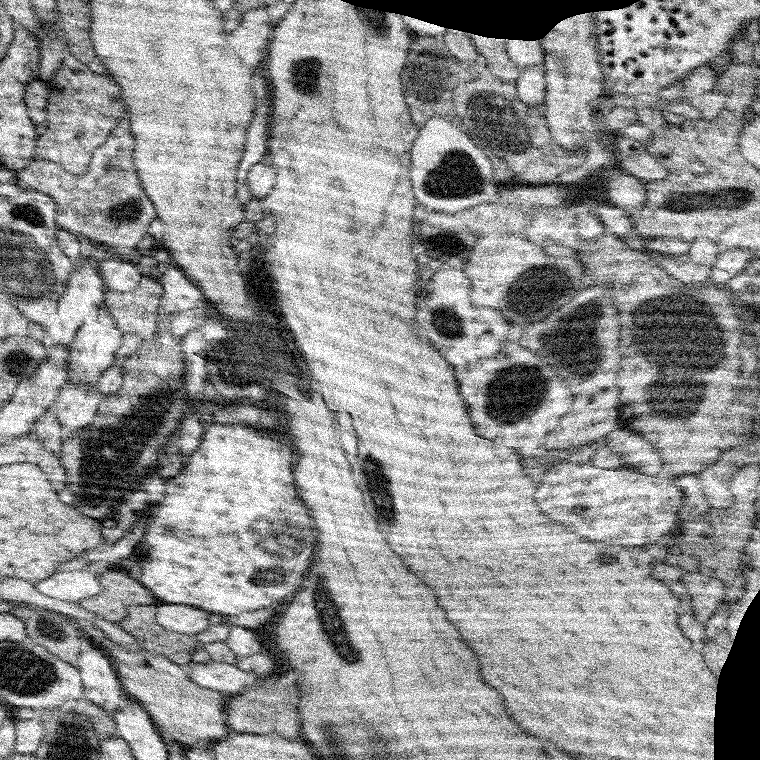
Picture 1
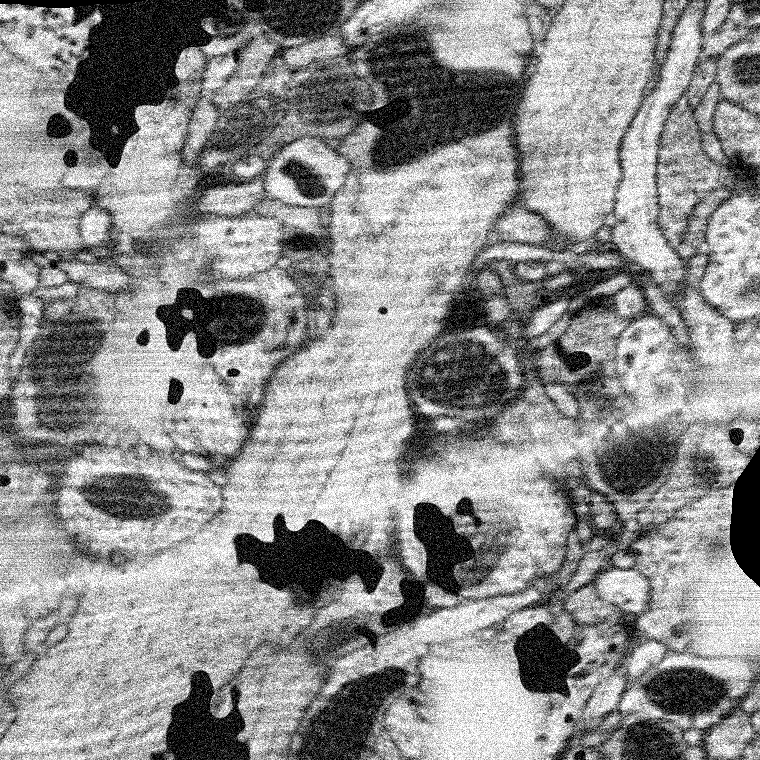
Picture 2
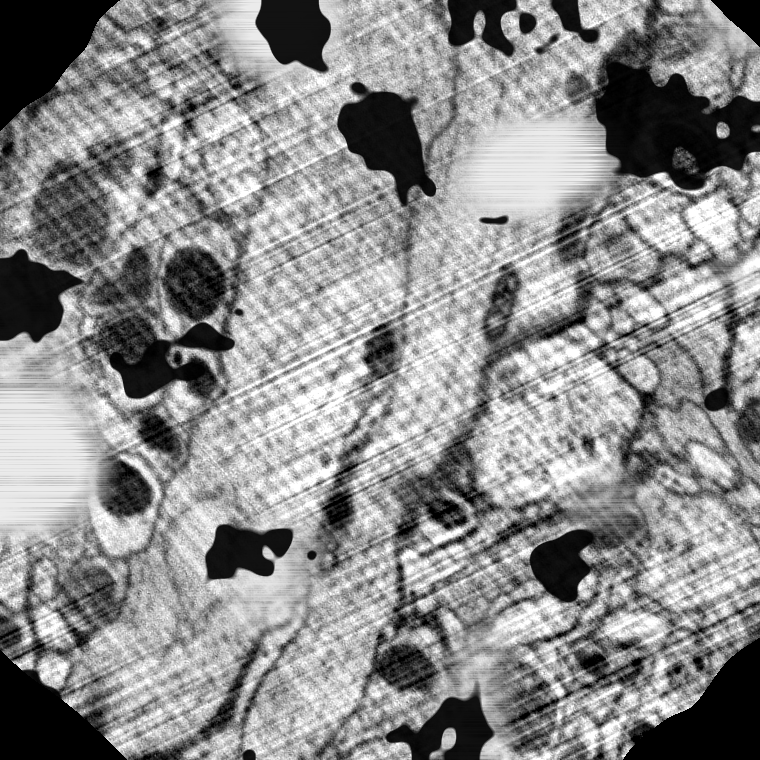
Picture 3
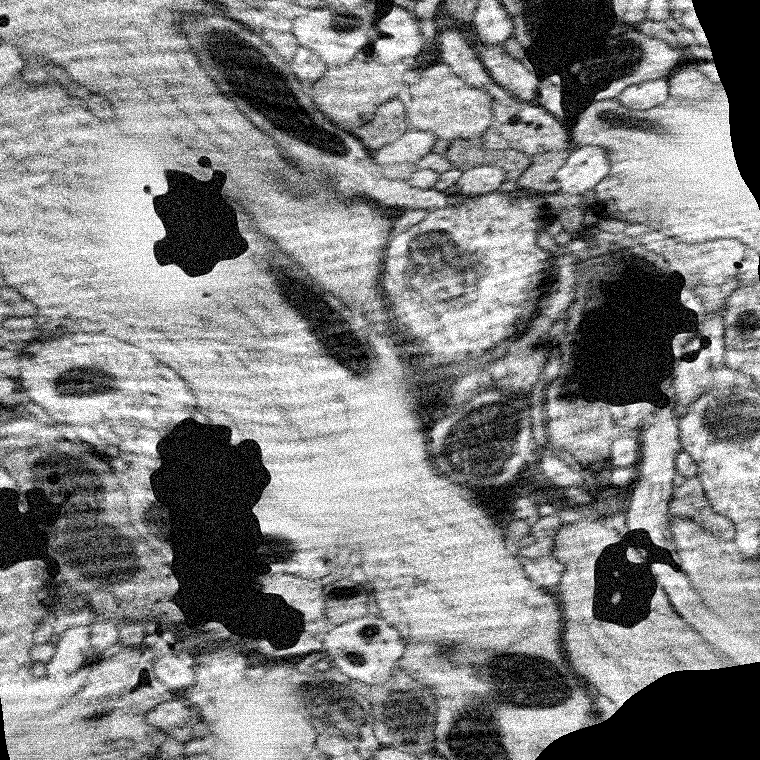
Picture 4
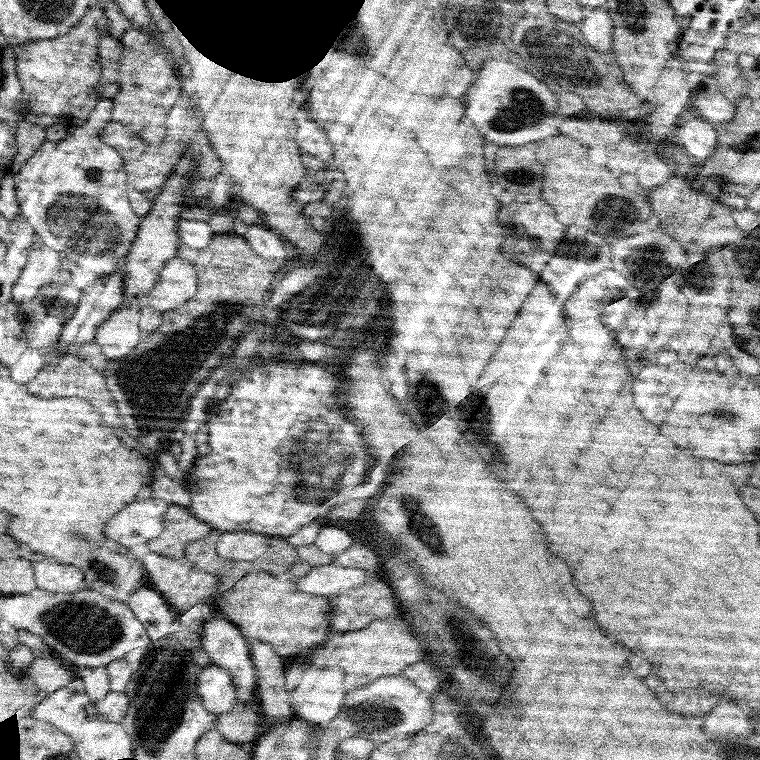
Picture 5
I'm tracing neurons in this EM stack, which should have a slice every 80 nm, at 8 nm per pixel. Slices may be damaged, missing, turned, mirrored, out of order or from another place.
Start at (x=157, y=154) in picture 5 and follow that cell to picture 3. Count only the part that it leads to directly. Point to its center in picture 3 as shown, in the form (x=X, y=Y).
(x=410, y=690)

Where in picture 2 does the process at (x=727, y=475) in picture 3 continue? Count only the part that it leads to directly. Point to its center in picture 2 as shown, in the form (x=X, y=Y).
(x=627, y=589)

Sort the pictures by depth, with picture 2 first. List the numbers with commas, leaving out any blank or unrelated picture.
2, 4, 5, 1, 3

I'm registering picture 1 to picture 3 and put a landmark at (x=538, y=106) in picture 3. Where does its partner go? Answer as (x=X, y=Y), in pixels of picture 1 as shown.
(x=417, y=750)

